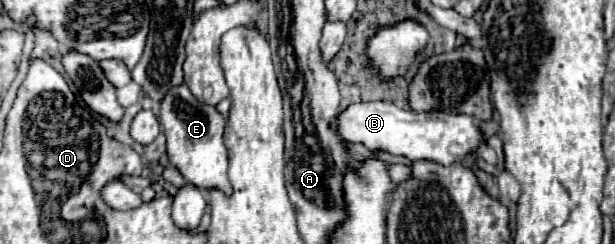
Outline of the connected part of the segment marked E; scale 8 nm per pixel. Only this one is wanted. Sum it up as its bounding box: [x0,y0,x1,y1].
[159,84,231,194]

